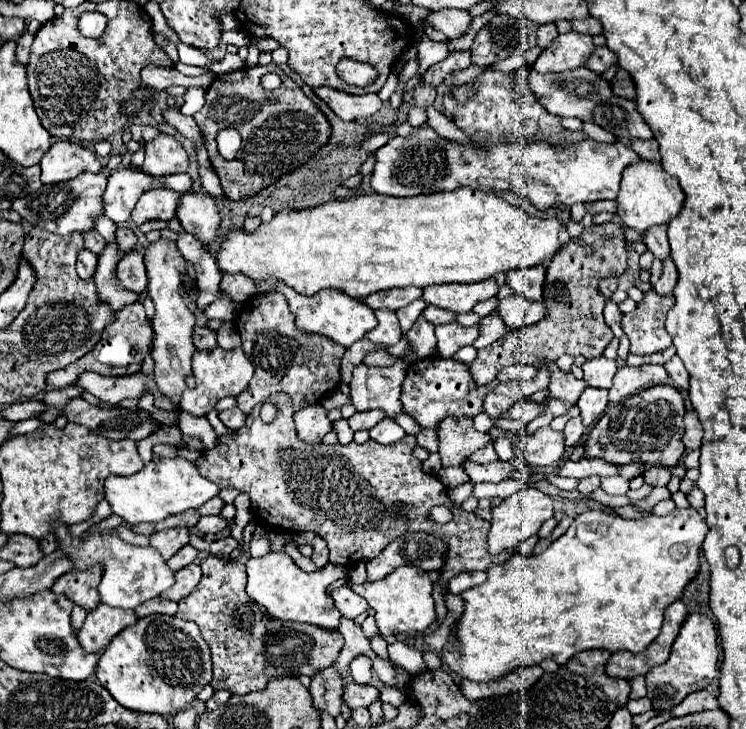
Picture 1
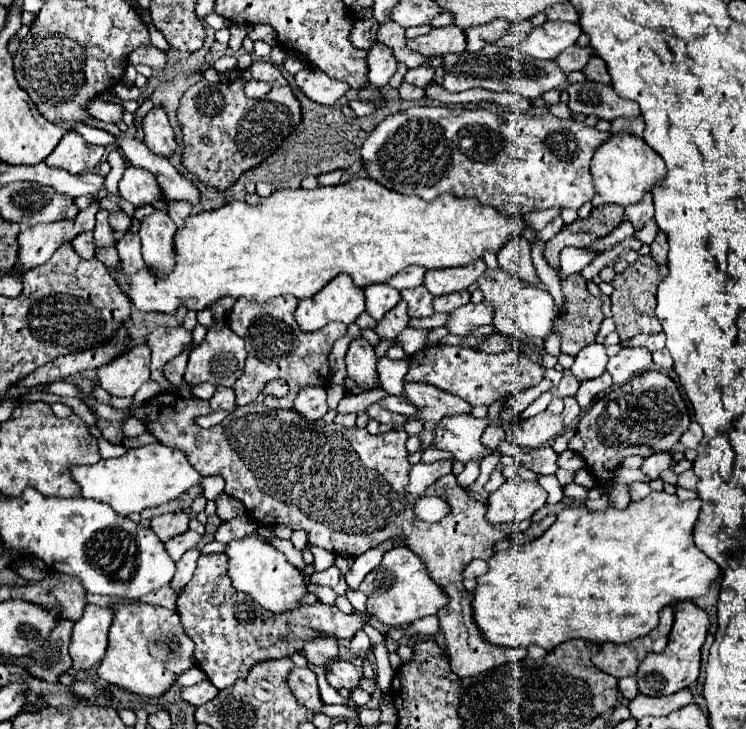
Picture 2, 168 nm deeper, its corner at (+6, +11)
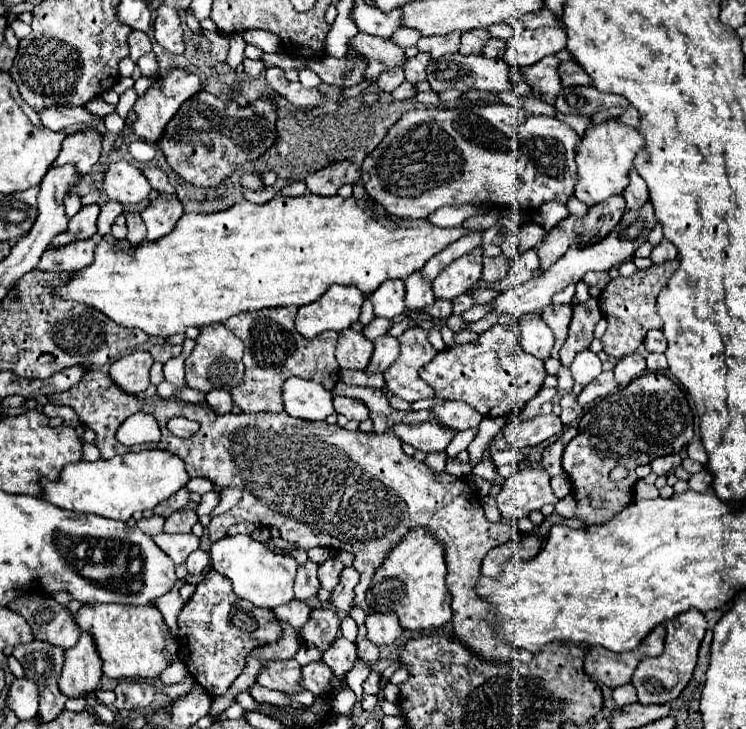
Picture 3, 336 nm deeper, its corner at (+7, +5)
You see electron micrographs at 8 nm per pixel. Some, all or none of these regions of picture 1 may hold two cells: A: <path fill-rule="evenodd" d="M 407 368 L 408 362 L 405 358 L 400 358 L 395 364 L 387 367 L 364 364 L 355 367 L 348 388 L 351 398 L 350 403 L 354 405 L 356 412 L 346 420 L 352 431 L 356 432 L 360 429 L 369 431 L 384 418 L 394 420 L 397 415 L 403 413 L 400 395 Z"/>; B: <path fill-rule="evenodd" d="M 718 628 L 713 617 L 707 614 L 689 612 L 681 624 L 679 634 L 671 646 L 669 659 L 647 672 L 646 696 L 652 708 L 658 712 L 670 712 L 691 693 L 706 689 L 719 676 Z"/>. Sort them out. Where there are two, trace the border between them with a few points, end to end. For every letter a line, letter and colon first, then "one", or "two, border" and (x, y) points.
A: two, border (356, 412), (378, 409), (383, 412), (385, 417)
B: one

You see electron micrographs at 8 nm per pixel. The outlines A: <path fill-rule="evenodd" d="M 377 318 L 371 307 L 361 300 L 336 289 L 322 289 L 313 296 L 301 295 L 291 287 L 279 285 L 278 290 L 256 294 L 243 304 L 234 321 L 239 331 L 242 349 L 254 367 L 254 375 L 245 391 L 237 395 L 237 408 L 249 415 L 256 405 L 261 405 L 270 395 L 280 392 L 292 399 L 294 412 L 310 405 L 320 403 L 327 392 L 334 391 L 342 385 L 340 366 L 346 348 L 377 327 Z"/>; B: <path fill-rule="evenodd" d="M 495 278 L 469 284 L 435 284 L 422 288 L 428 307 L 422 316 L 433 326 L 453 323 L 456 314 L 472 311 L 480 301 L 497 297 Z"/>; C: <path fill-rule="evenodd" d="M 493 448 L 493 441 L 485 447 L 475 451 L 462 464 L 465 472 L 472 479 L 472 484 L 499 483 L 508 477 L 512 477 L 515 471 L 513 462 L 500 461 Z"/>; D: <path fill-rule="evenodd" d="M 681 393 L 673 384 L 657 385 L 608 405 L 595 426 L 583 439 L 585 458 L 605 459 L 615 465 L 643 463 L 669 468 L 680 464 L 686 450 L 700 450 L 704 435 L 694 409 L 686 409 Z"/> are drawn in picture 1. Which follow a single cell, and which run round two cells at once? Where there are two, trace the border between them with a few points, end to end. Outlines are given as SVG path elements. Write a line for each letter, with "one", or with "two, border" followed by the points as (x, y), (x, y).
A: two, border (278, 290), (286, 300), (288, 309), (299, 327), (308, 333), (322, 334), (346, 347)
B: two, border (428, 305), (433, 304), (456, 313)
C: two, border (498, 460), (486, 463), (467, 461)
D: two, border (686, 409), (682, 418), (683, 431), (681, 438), (686, 449)

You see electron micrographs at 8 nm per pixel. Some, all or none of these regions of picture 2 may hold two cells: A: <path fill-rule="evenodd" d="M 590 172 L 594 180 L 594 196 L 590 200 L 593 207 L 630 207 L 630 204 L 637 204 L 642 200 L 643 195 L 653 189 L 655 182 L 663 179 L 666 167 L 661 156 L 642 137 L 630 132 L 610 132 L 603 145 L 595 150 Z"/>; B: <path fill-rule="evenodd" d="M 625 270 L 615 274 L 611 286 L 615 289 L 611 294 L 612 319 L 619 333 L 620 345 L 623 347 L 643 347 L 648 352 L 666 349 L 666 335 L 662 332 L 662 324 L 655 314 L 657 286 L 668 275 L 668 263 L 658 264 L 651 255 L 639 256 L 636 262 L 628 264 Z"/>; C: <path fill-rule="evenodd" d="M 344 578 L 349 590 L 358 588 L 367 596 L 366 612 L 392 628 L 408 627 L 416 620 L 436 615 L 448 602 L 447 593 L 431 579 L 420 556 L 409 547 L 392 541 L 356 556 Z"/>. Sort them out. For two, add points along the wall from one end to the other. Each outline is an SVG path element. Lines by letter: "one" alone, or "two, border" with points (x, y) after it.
A: one
B: two, border (661, 331), (637, 334), (621, 342)
C: two, border (399, 546), (391, 547), (382, 556), (380, 562), (358, 584), (358, 587)

